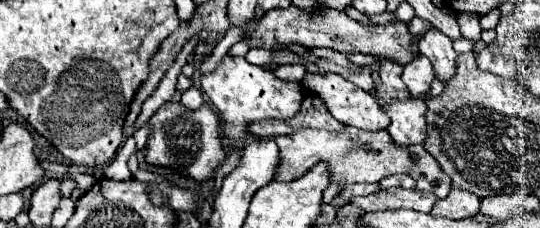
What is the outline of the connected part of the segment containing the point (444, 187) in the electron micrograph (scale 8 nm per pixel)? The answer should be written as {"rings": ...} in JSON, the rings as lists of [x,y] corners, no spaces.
{"rings":[[[344,127],[342,131],[318,131],[318,129],[300,129],[296,131],[292,137],[276,137],[278,147],[280,147],[280,165],[276,171],[276,179],[278,181],[290,181],[290,179],[298,179],[302,177],[312,165],[316,165],[318,161],[326,161],[332,169],[332,181],[334,183],[378,183],[384,177],[396,175],[396,173],[406,173],[412,179],[416,179],[416,189],[420,191],[428,191],[432,195],[436,195],[438,199],[446,197],[450,191],[450,177],[442,171],[440,163],[426,153],[426,149],[422,145],[408,145],[408,149],[400,149],[400,145],[392,145],[388,131],[364,131],[364,129],[356,129],[356,127]]]}

